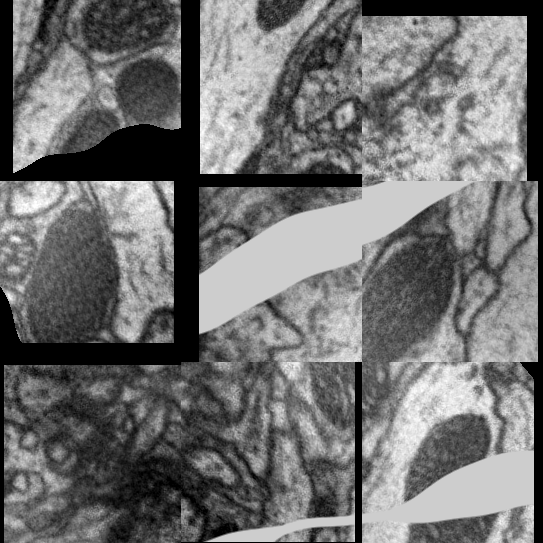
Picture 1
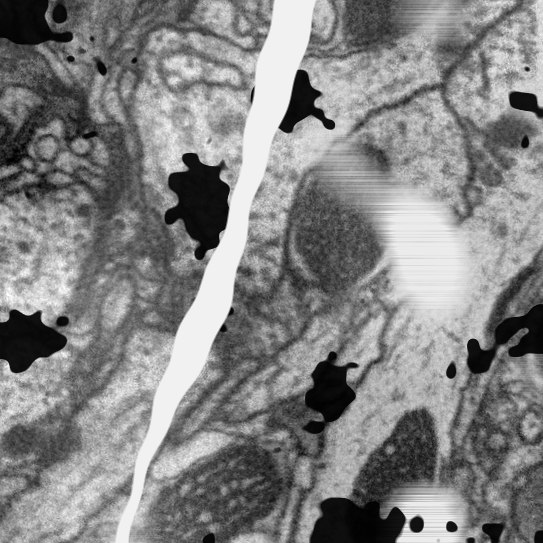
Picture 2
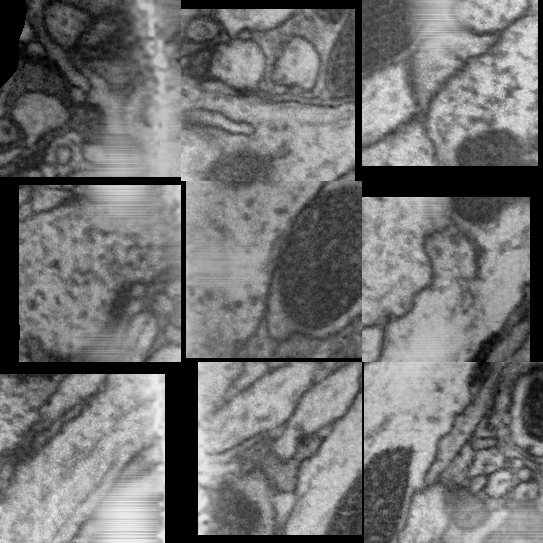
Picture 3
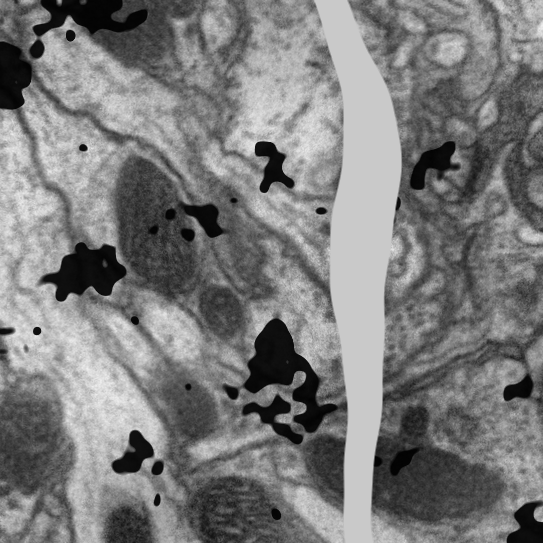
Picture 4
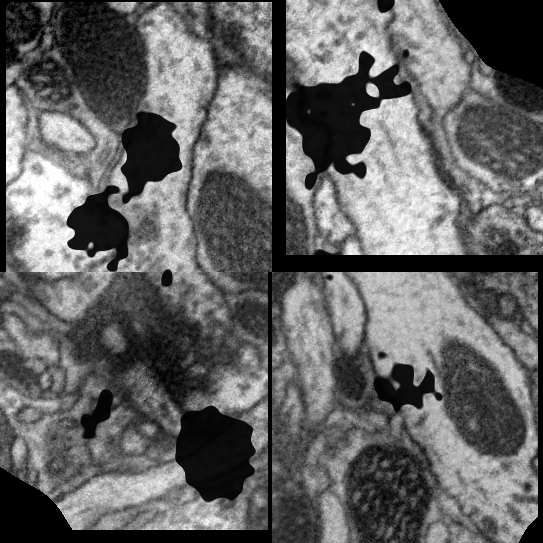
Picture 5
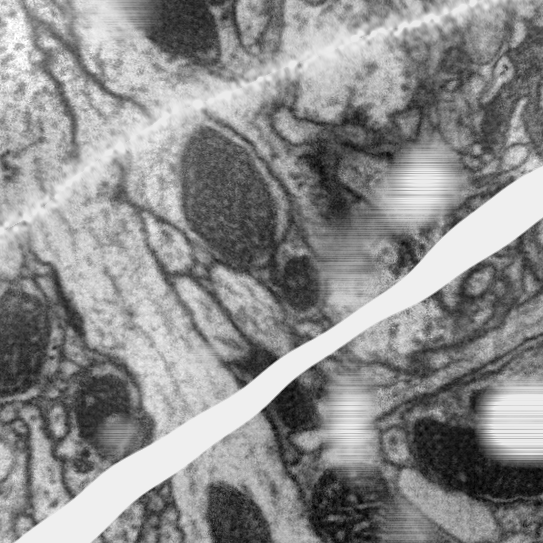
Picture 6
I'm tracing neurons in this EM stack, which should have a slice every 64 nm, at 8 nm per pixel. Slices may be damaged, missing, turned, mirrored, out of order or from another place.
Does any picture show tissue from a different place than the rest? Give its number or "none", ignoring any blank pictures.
none

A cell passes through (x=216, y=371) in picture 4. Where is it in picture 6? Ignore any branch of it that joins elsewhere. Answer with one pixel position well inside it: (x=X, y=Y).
(x=336, y=372)

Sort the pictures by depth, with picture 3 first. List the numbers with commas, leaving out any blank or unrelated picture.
3, 2, 1, 5, 6, 4

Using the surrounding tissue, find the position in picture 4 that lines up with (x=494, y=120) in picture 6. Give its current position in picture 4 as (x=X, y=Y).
(x=475, y=166)

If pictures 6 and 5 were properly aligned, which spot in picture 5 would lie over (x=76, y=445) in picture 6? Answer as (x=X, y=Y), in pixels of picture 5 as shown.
(x=542, y=244)

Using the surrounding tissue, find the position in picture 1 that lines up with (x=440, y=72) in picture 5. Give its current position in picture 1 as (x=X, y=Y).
(x=58, y=87)

